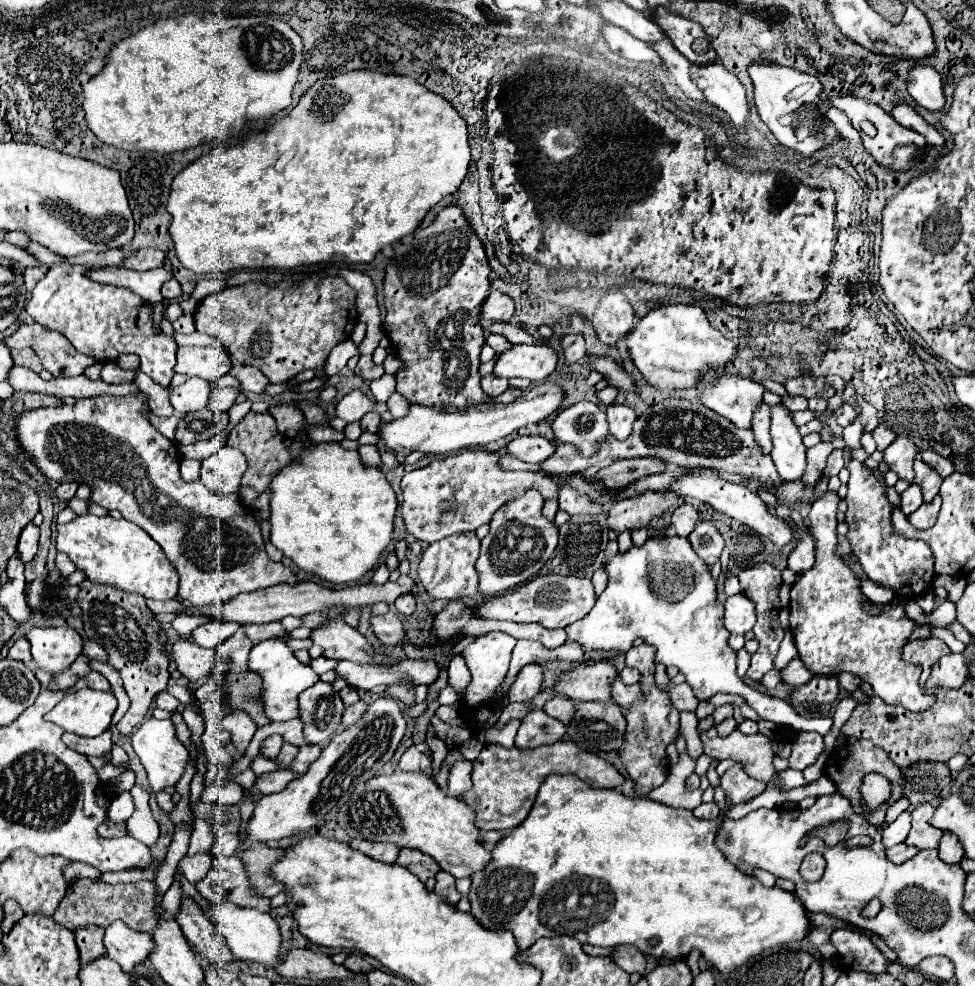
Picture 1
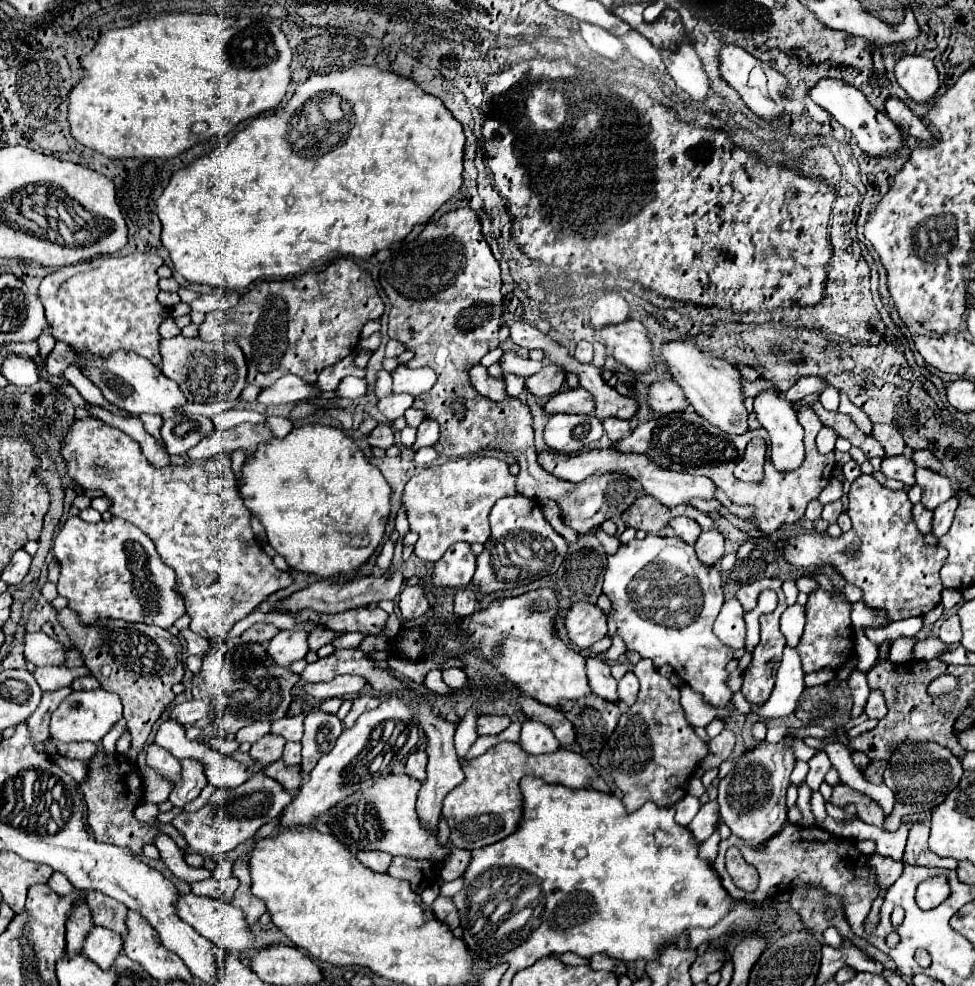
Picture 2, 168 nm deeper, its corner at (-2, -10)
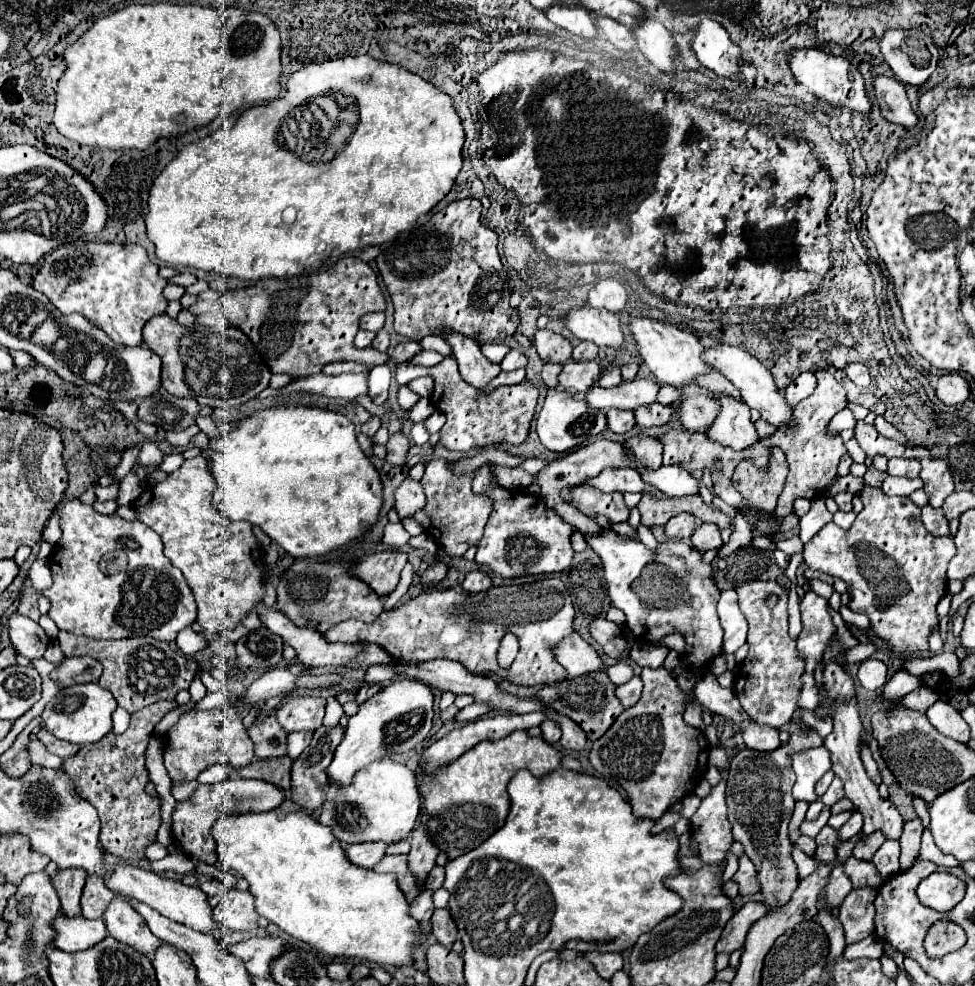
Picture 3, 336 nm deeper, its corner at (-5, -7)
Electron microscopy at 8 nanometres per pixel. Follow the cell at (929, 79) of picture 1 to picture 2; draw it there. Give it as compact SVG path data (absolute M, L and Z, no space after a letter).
M905 56L899 60L895 66L895 78L917 104L933 100L939 90L939 76L933 62L921 56Z

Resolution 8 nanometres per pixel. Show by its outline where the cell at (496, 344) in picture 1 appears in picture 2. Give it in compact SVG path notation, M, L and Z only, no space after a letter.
M513 350L509 352L503 352L501 360L499 360L501 368L505 374L519 374L519 376L527 376L527 374L533 374L535 370L541 370L543 368L543 362L537 362L537 360L531 360L531 358L525 358Z

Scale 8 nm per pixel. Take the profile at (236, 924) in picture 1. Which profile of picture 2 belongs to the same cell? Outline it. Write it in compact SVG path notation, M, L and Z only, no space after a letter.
M187 894L179 898L177 902L177 910L179 910L179 916L189 924L193 926L201 936L209 938L215 946L219 946L221 950L225 952L243 952L249 948L249 944L255 942L255 934L253 930L249 928L247 924L247 918L243 916L243 912L239 908L235 908L233 904L227 904L227 902L219 902L215 898L199 898L195 894Z

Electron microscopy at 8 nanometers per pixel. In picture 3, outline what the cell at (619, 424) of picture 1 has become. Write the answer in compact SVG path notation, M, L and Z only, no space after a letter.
M616 407L606 411L606 419L608 419L608 429L618 435L628 433L636 425L634 411L624 411L624 409L616 409Z

